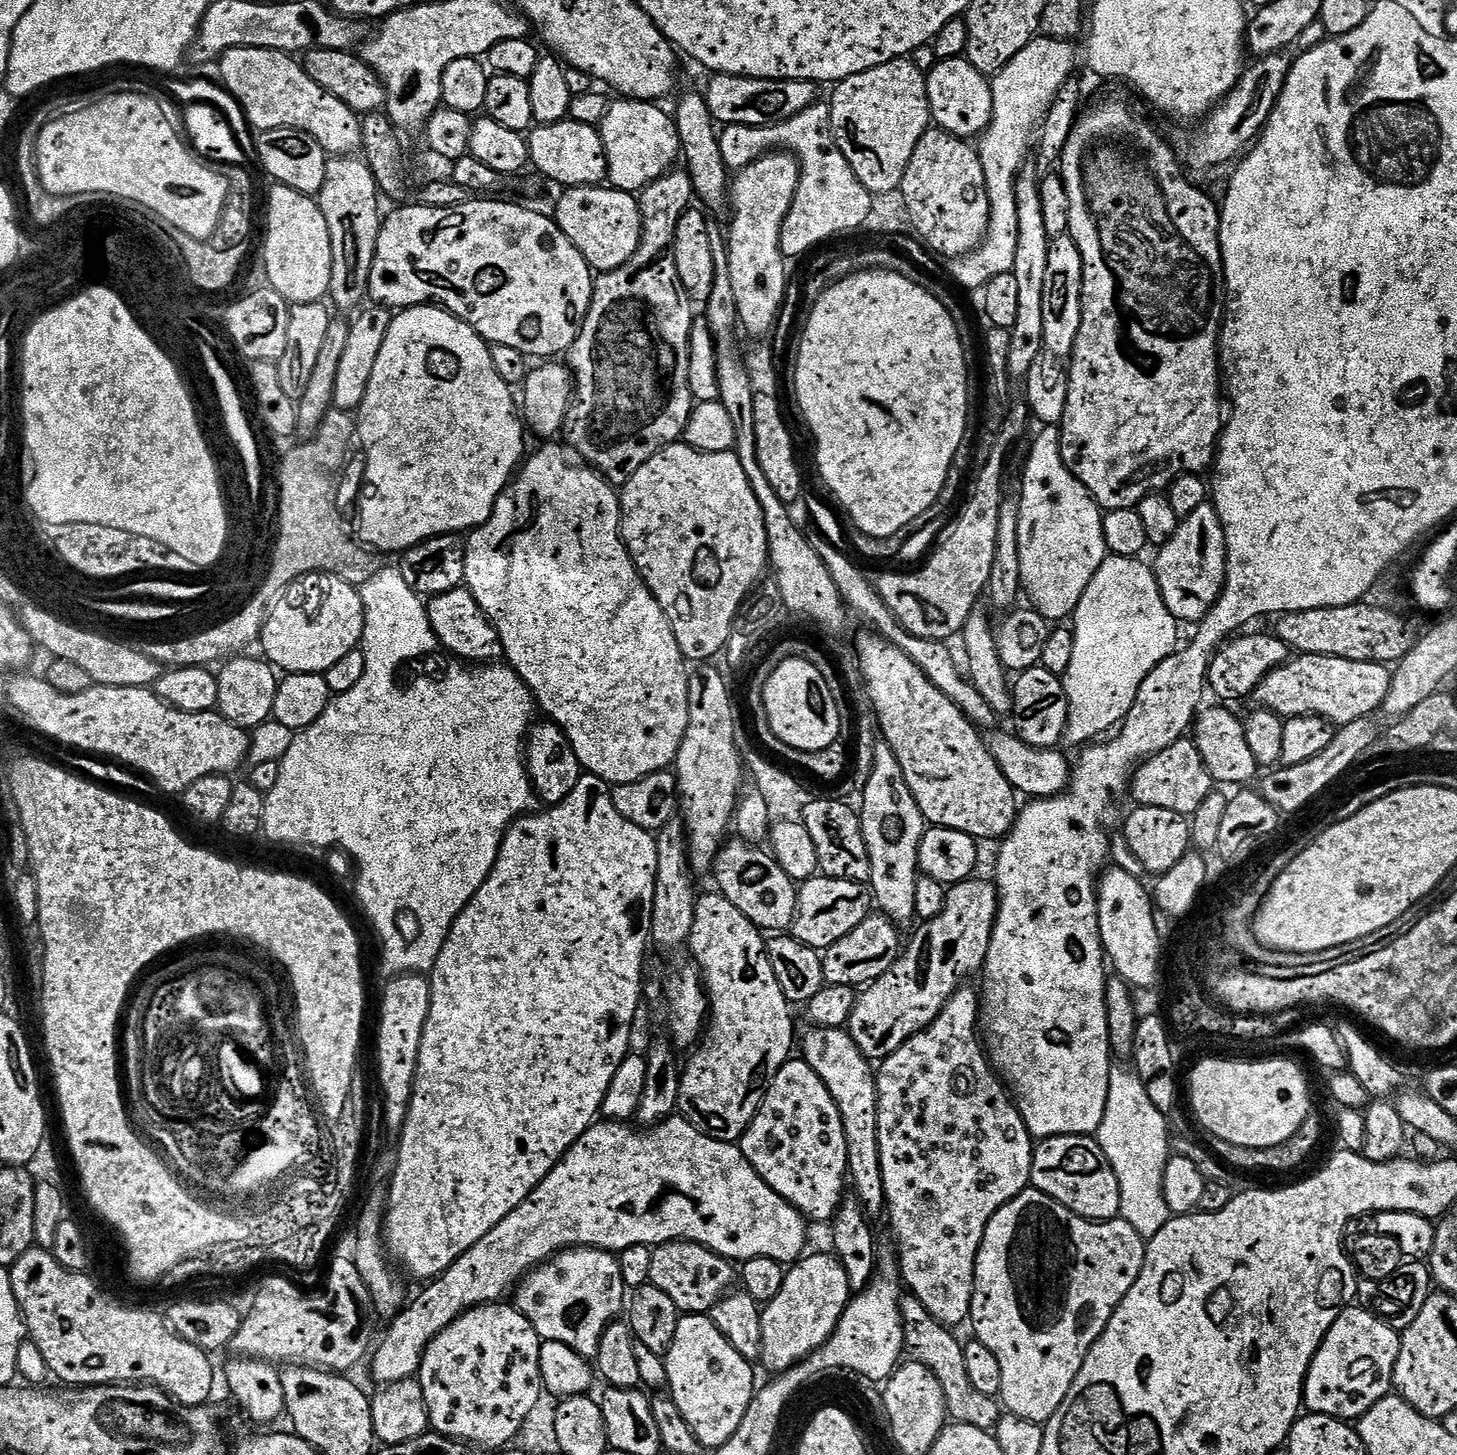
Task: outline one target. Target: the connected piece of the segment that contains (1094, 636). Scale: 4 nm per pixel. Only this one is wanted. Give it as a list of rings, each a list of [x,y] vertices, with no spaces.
[[[1107,555],[1102,566],[1098,566],[1098,574],[1090,578],[1090,586],[1077,604],[1070,620],[1073,634],[1073,654],[1069,669],[1063,674],[1064,689],[1068,699],[1068,717],[1063,743],[1079,749],[1089,742],[1095,741],[1103,732],[1115,729],[1124,723],[1128,712],[1138,698],[1138,690],[1142,682],[1161,662],[1177,651],[1176,627],[1178,621],[1170,614],[1166,602],[1160,593],[1156,581],[1156,573],[1151,567],[1143,564],[1143,559],[1131,556]]]

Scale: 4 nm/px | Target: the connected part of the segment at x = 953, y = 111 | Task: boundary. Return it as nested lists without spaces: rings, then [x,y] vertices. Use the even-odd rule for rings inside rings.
[[[959,58],[955,60],[938,60],[937,65],[926,73],[926,79],[928,81],[928,101],[932,111],[932,124],[961,138],[979,138],[983,136],[984,131],[990,126],[992,111],[994,110],[994,98],[992,97],[992,85],[989,77],[981,74],[966,58]]]

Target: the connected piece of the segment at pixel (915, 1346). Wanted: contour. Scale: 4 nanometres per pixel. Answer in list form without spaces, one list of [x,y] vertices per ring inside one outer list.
[[[911,1294],[905,1295],[900,1302],[900,1313],[904,1319],[904,1347],[913,1361],[920,1363],[938,1378],[945,1396],[945,1410],[957,1424],[978,1426],[978,1430],[992,1432],[1002,1415],[1002,1404],[995,1396],[987,1396],[974,1387],[966,1374],[966,1361],[963,1360],[964,1344],[956,1341],[951,1327],[933,1320],[930,1310],[918,1302]]]

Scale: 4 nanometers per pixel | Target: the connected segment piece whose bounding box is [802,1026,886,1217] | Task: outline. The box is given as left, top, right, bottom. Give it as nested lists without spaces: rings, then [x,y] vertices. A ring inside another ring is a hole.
[[[809,1027],[804,1036],[802,1058],[826,1082],[838,1114],[842,1114],[842,1130],[846,1130],[846,1154],[850,1188],[855,1199],[860,1201],[869,1217],[876,1216],[886,1208],[886,1189],[880,1169],[880,1147],[878,1146],[878,1110],[876,1109],[876,1072],[865,1060],[851,1036],[844,1028]]]

